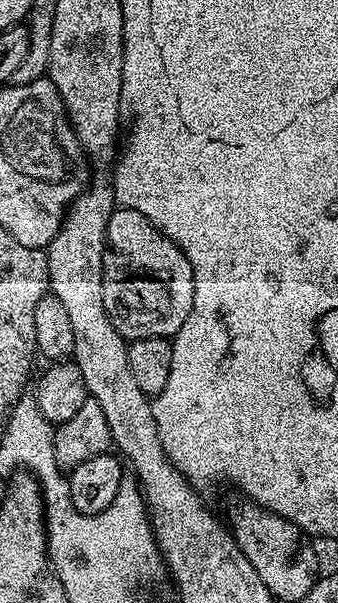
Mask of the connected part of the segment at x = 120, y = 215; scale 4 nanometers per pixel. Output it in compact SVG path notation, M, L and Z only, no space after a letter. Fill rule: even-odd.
M115 209L106 229L104 308L112 328L127 343L145 338L173 339L192 312L194 277L188 256L135 210Z

